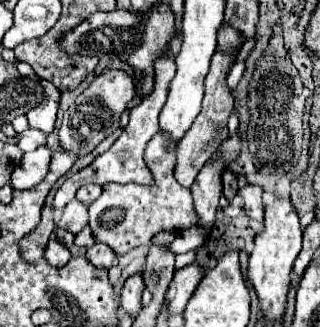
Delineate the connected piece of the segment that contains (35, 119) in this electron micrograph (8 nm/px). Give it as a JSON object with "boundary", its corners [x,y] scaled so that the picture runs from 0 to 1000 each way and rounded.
{"boundary":[[[131,245],[131,260],[138,260],[138,315],[97,333],[81,355],[94,388],[125,394],[138,407],[163,407],[178,364],[191,284],[153,248]]]}

